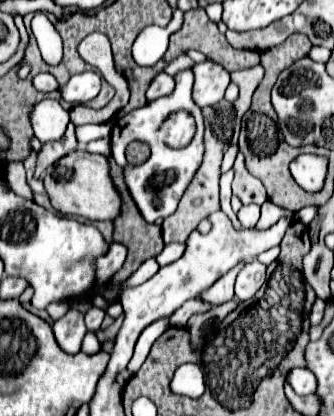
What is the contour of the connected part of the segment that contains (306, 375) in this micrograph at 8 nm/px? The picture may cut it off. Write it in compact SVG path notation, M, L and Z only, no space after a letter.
M293 368L289 372L289 376L287 376L287 382L301 396L303 394L313 394L315 388L317 388L317 380L315 380L315 376L307 368Z

